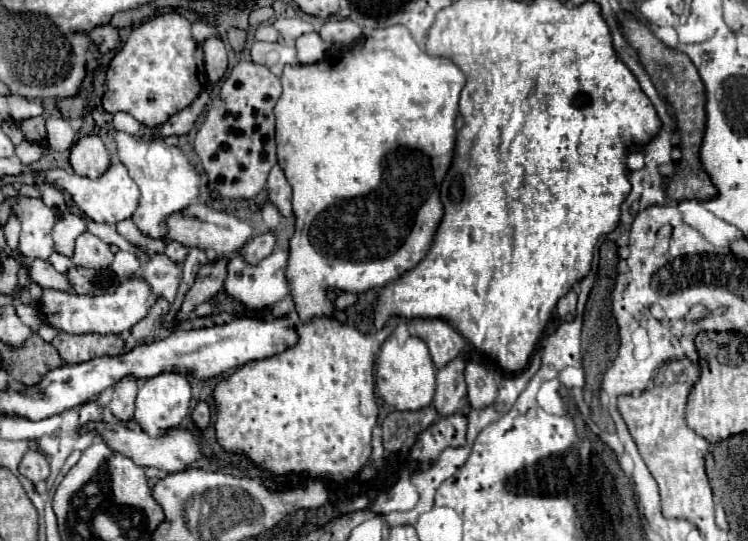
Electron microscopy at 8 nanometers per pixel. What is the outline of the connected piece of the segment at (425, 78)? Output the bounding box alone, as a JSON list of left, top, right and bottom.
[275,25,465,321]

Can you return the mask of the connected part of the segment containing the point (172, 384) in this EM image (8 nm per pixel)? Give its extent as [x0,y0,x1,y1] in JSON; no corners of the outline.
[133,371,191,435]

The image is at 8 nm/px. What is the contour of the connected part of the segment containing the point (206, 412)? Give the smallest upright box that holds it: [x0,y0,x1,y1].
[193,401,211,429]

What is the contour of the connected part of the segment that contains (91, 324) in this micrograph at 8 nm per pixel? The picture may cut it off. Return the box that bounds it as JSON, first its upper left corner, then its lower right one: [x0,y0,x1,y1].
[41,277,153,333]

